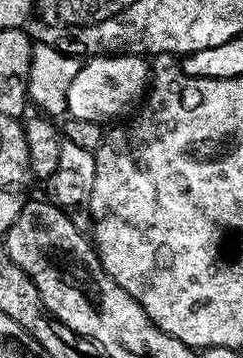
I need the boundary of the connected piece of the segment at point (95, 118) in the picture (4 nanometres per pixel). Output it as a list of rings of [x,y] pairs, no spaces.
[[[102,55],[82,63],[68,89],[66,111],[72,118],[102,124],[127,111],[142,99],[151,82],[150,63],[142,55]]]

